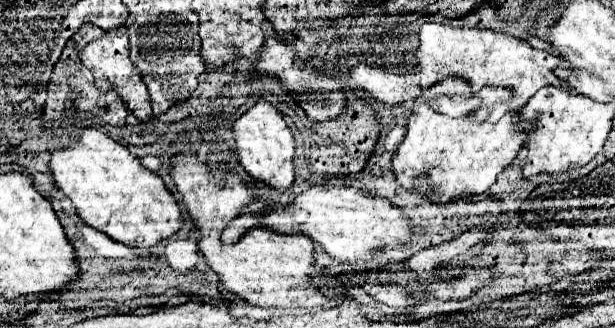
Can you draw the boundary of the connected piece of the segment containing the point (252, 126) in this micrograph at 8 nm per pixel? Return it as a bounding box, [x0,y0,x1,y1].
[232,97,294,191]

